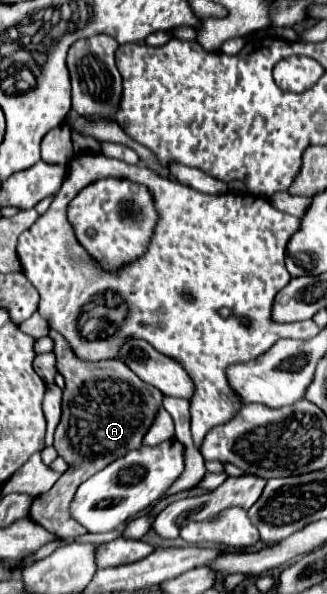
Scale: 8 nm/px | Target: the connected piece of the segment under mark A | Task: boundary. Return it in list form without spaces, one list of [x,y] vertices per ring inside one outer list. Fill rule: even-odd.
[[[50,330],[48,336],[56,342],[54,354],[58,358],[58,372],[66,380],[62,396],[62,418],[54,434],[54,448],[70,468],[46,494],[34,498],[30,518],[48,532],[74,540],[76,536],[86,534],[86,528],[82,528],[82,524],[78,524],[78,520],[74,520],[68,510],[74,492],[92,474],[142,444],[142,436],[152,426],[164,396],[154,386],[142,382],[124,362],[82,362],[78,356],[74,356],[74,350],[70,350],[70,344],[66,344],[66,338],[60,332]]]

